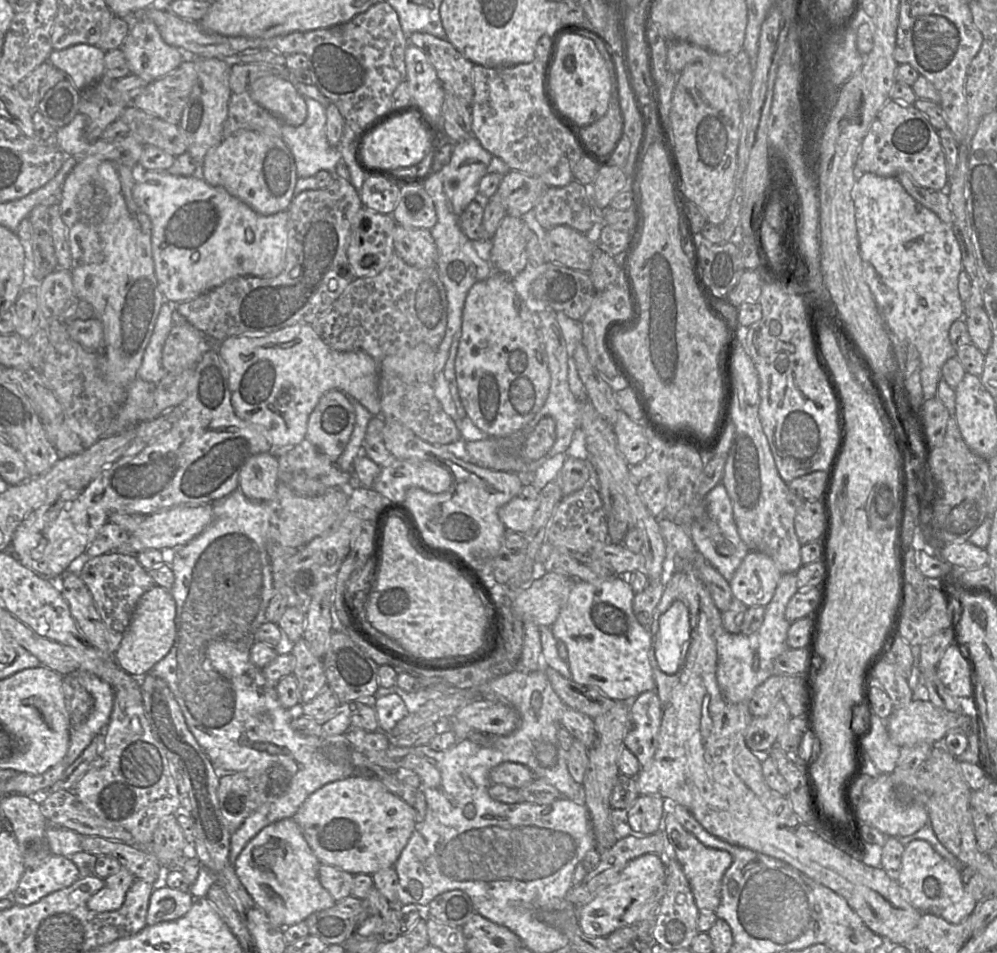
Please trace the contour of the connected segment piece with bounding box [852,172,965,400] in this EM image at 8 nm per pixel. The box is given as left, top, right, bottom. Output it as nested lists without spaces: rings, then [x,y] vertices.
[[[857,174],[852,199],[864,279],[893,339],[911,343],[918,350],[924,399],[930,399],[936,396],[943,365],[957,352],[949,338],[950,327],[964,318],[964,302],[958,290],[962,271],[961,246],[953,226],[942,222],[934,212],[919,204],[895,177]]]

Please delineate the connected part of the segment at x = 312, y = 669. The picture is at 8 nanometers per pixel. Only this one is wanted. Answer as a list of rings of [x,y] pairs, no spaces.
[[[305,640],[295,642],[291,654],[295,657],[292,675],[297,679],[300,705],[303,705],[326,688],[327,680],[321,659],[311,652]]]

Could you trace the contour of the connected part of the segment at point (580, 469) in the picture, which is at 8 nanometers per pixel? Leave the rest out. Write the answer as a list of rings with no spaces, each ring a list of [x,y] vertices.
[[[568,457],[560,470],[562,496],[567,496],[585,485],[597,484],[597,473],[588,461]]]

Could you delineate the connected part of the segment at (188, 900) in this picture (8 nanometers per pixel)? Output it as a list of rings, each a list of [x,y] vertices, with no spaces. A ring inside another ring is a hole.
[[[155,885],[149,901],[146,926],[177,920],[190,910],[194,902],[195,898],[189,891]]]

